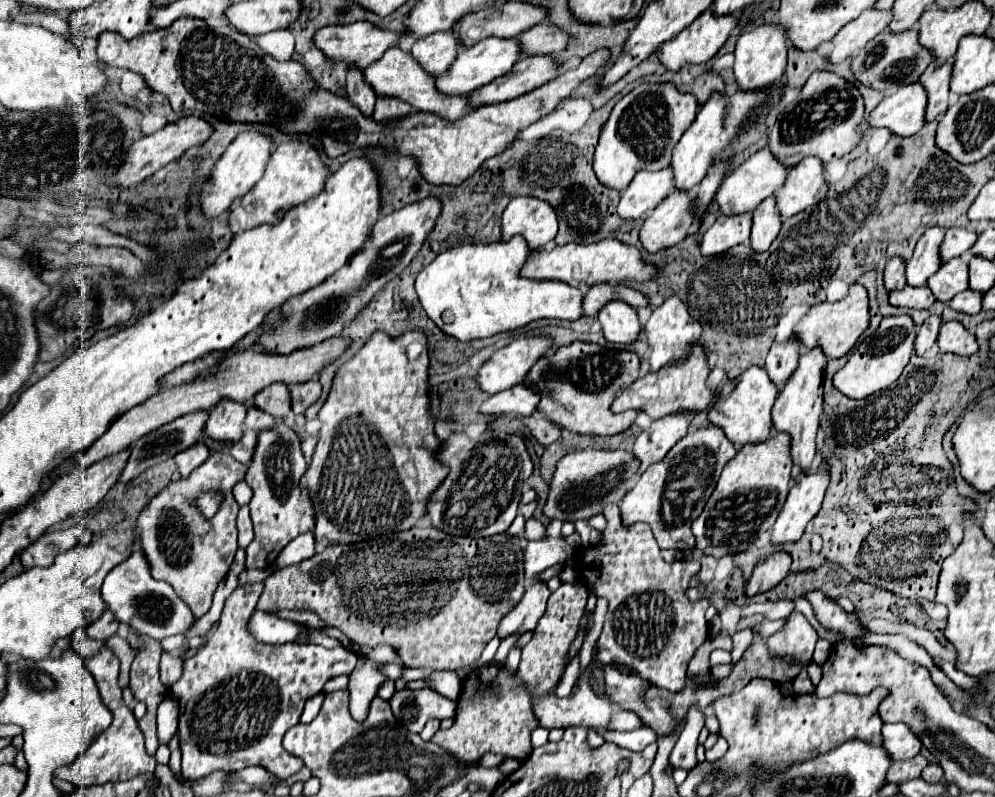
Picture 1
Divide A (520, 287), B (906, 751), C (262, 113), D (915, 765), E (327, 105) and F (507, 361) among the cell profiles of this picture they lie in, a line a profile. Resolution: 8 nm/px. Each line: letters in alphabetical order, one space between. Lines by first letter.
A
B
C E
D
F

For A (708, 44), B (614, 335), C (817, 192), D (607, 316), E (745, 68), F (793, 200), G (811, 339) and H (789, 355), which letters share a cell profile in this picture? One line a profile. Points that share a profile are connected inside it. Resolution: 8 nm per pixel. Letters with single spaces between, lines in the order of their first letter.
A
B D
C F
E
G
H

